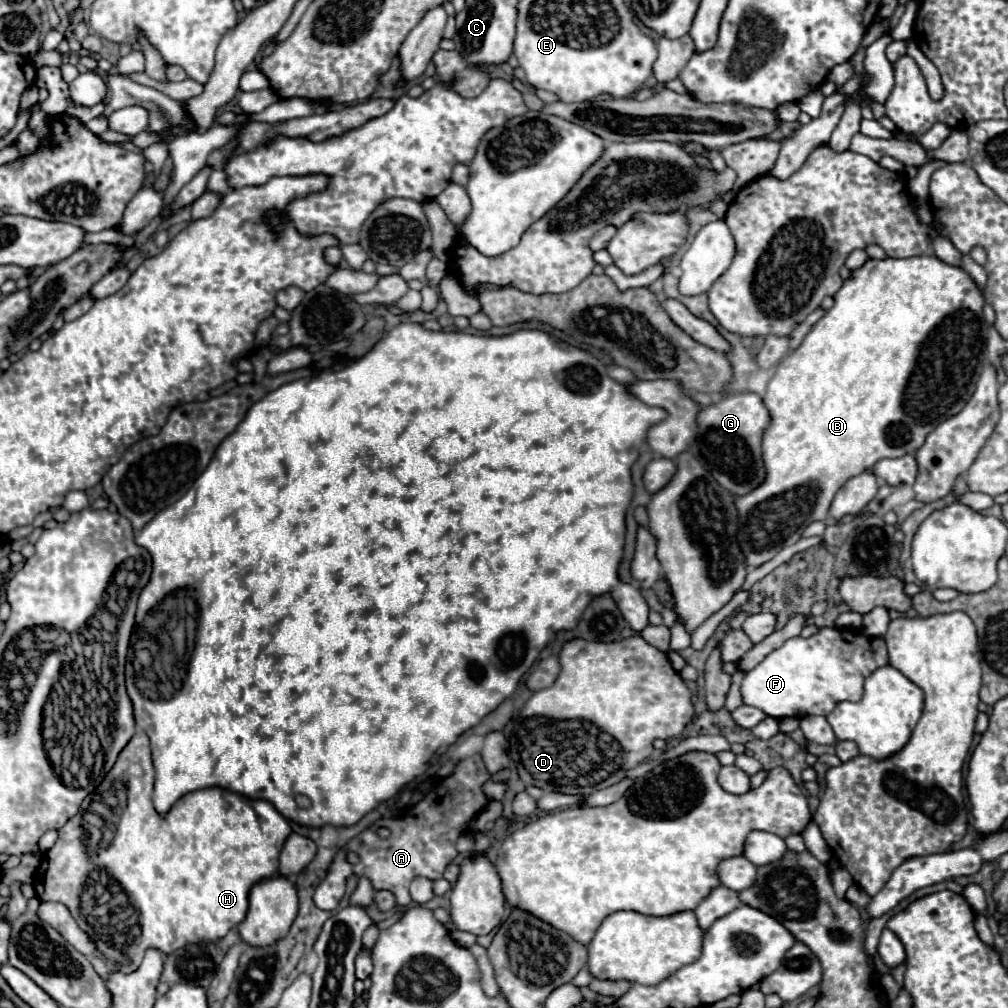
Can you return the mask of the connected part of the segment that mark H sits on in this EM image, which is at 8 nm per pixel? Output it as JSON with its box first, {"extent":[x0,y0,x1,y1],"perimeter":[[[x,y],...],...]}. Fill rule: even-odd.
{"extent":[34,731,292,973],"perimeter":[[[136,731],[134,737],[128,741],[128,745],[122,749],[122,753],[118,755],[118,761],[114,763],[114,767],[110,769],[109,773],[105,776],[102,785],[98,789],[109,789],[112,786],[112,781],[122,781],[128,789],[128,803],[126,803],[126,809],[118,821],[118,829],[116,829],[116,835],[114,835],[114,841],[110,842],[108,847],[104,849],[98,847],[94,851],[94,855],[88,851],[88,843],[86,843],[86,829],[84,829],[84,843],[82,843],[82,837],[70,837],[70,823],[66,827],[60,829],[60,837],[58,841],[54,843],[54,847],[44,855],[44,861],[40,863],[38,867],[38,873],[36,873],[36,879],[34,879],[34,889],[38,893],[38,897],[42,901],[58,901],[58,903],[64,903],[72,915],[78,919],[78,923],[88,931],[88,935],[96,941],[98,949],[104,953],[106,957],[106,965],[110,969],[120,969],[124,973],[130,973],[132,969],[136,969],[136,965],[140,965],[142,957],[144,957],[144,949],[150,949],[150,947],[156,947],[160,949],[162,953],[172,953],[172,949],[178,949],[178,947],[184,947],[186,943],[196,943],[196,941],[216,941],[220,937],[224,937],[232,927],[236,927],[244,917],[246,917],[246,911],[248,911],[248,891],[250,887],[260,881],[260,879],[266,879],[266,877],[272,877],[276,871],[278,871],[278,855],[280,855],[280,849],[282,849],[282,843],[286,841],[286,837],[292,833],[290,829],[290,823],[276,811],[276,807],[268,801],[262,801],[262,799],[248,799],[244,795],[238,795],[238,793],[232,793],[228,789],[222,789],[222,787],[208,787],[208,789],[200,789],[200,791],[192,791],[192,793],[186,793],[184,797],[180,797],[172,809],[166,813],[166,815],[160,815],[154,805],[152,805],[152,789],[154,789],[154,765],[152,765],[152,755],[150,755],[150,741],[148,741],[148,735],[144,731]],[[96,891],[106,891],[106,897],[96,897]],[[136,911],[138,911],[138,925],[140,925],[140,937],[136,937]]]}

